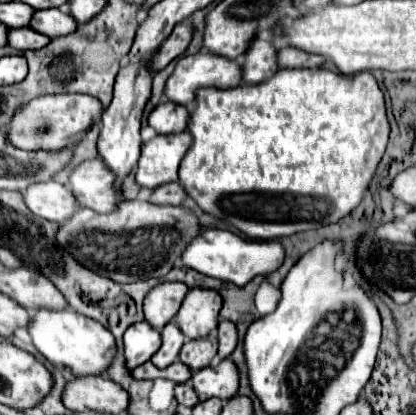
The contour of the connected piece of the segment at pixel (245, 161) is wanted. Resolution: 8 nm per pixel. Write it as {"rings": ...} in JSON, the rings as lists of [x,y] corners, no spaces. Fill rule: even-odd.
{"rings":[[[280,69],[272,79],[250,85],[242,83],[234,89],[198,89],[196,93],[196,109],[190,113],[190,123],[188,131],[192,135],[192,147],[186,153],[184,161],[180,163],[180,183],[184,185],[188,197],[192,197],[198,207],[204,213],[210,213],[242,233],[246,233],[252,239],[278,239],[286,235],[294,235],[300,231],[308,229],[318,229],[328,223],[336,223],[342,217],[346,217],[354,207],[360,205],[376,169],[378,163],[386,151],[388,145],[388,135],[390,135],[390,123],[386,115],[386,105],[384,105],[384,93],[380,91],[376,79],[372,73],[356,73],[356,75],[342,75],[334,73],[328,69]]]}

